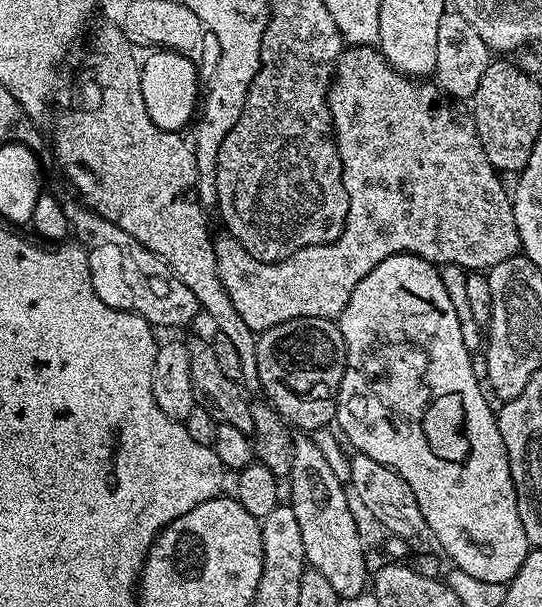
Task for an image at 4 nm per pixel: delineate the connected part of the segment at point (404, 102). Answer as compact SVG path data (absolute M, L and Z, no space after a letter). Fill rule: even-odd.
M350 46L338 58L334 79L330 82L330 93L326 97L334 127L334 141L340 142L342 140L338 154L342 163L344 186L348 190L348 198L350 199L348 218L344 222L340 238L336 238L331 244L313 244L298 248L295 252L291 252L288 258L276 260L273 264L269 264L263 260L252 258L252 254L248 254L248 250L244 250L244 246L240 246L240 242L236 242L236 238L232 238L228 234L214 236L216 266L220 274L220 282L228 294L228 298L232 300L232 306L236 306L236 314L240 314L240 318L244 318L244 323L255 334L266 332L272 326L276 326L280 322L288 322L292 318L328 318L334 320L344 310L344 306L348 306L348 298L352 298L352 290L356 290L356 286L360 286L360 278L368 278L368 274L372 274L372 270L376 270L376 266L380 266L380 262L384 262L384 258L392 258L406 252L409 256L424 258L435 266L455 264L467 270L488 270L492 266L504 262L504 258L519 255L522 243L516 230L511 193L508 188L502 185L503 177L492 166L492 162L488 162L488 154L484 154L484 146L480 146L480 138L474 125L473 115L467 109L466 112L462 109L465 107L444 98L437 83L415 82L409 75L403 74L393 64L390 64L377 47Z

